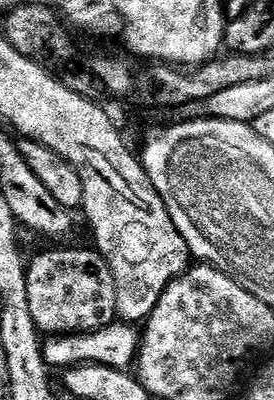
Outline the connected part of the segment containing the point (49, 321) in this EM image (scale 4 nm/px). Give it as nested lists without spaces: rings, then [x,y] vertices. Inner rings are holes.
[[[95,250],[90,252],[51,252],[48,256],[39,256],[30,261],[27,270],[28,304],[32,312],[33,322],[40,333],[72,334],[98,332],[100,329],[116,323],[118,310],[118,288],[114,274],[106,261]]]

